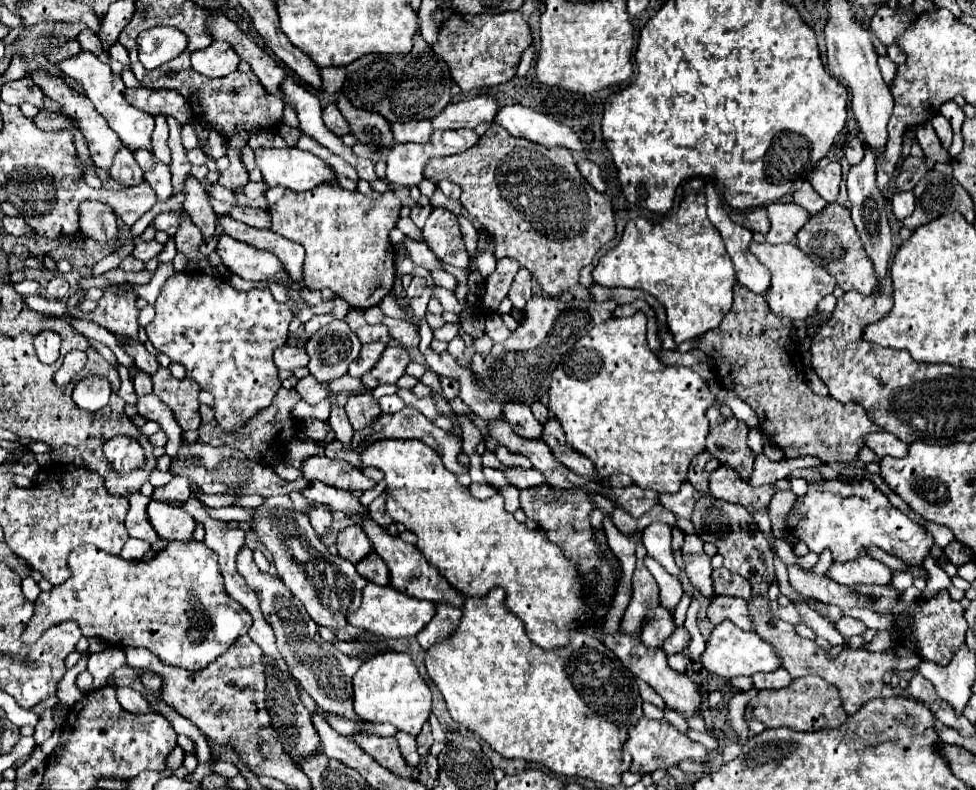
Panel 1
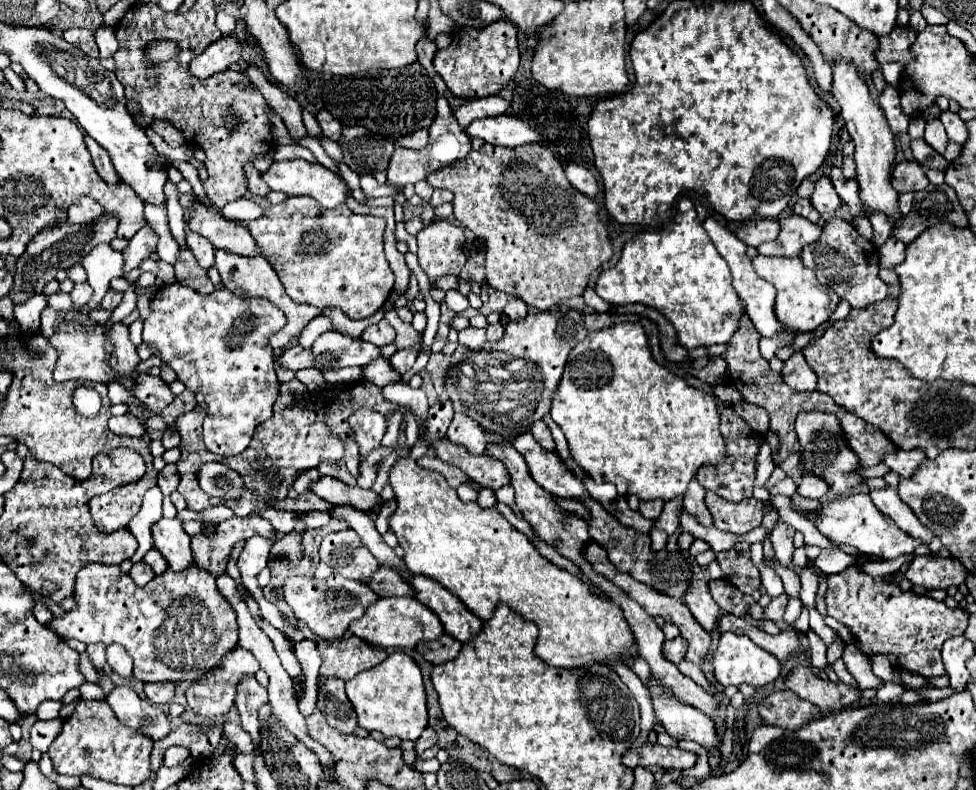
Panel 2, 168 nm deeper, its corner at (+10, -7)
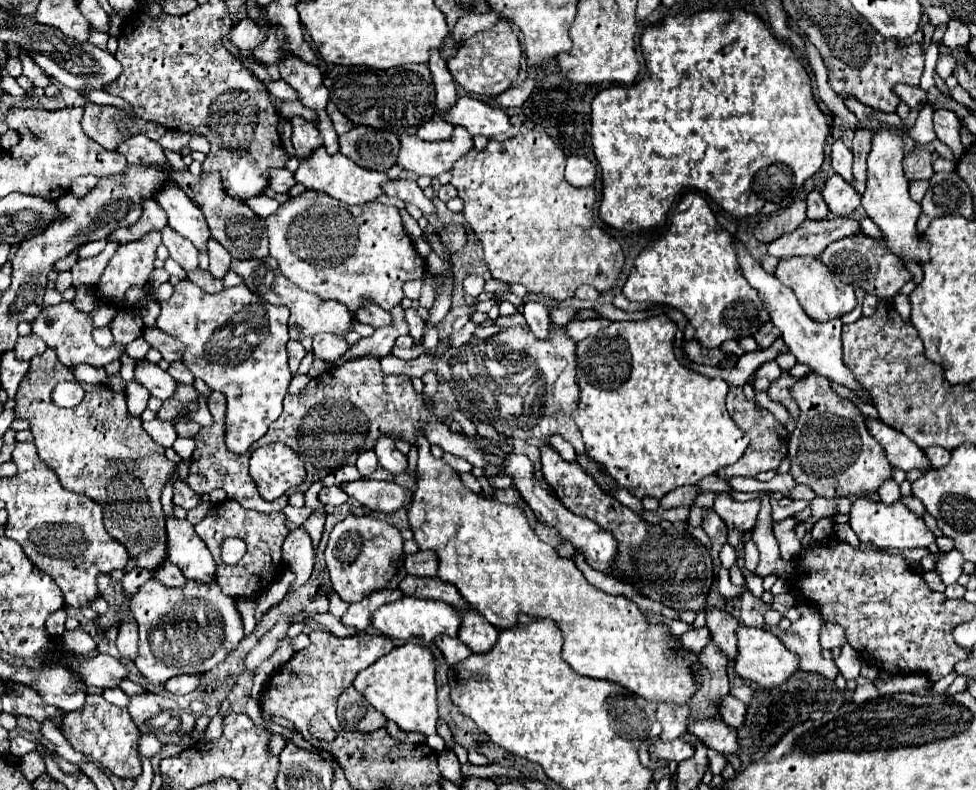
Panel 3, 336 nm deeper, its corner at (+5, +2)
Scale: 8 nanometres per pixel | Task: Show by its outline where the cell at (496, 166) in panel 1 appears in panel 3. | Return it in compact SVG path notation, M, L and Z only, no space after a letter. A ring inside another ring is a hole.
M545 131L519 133L509 141L489 141L485 151L471 149L451 169L451 185L457 187L459 197L465 203L465 221L483 243L485 261L495 279L507 283L521 283L531 293L545 295L555 301L575 297L579 285L587 283L607 293L615 287L623 269L625 257L621 245L607 235L593 219L595 189L577 189L563 177L565 153Z

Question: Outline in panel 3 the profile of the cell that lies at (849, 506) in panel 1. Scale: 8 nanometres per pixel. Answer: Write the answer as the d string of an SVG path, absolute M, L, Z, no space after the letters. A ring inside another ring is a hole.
M859 497L855 499L853 507L851 507L851 527L857 533L861 543L873 543L879 549L913 549L913 547L929 547L935 541L935 535L927 529L927 525L923 523L921 517L913 515L913 511L907 511L907 507L903 503L893 503L893 505L885 505L881 501L871 501L867 497Z

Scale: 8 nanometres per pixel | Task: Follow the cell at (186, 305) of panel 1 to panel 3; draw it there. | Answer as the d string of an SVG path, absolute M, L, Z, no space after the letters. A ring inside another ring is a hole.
M179 281L173 297L161 305L157 327L185 345L183 353L185 367L193 373L193 377L203 379L211 387L211 391L221 391L227 397L225 443L237 455L247 453L247 449L257 439L261 439L267 433L269 425L281 415L283 397L293 379L287 365L289 359L287 321L289 321L287 307L275 307L271 303L265 303L265 299L253 295L245 285L223 289L217 295L209 295L191 281Z

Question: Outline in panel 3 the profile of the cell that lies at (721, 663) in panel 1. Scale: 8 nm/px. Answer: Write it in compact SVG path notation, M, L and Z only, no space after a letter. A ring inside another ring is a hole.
M739 627L739 655L735 659L735 671L761 687L777 687L785 683L795 671L799 671L799 659L793 655L769 629L755 629L755 627Z

